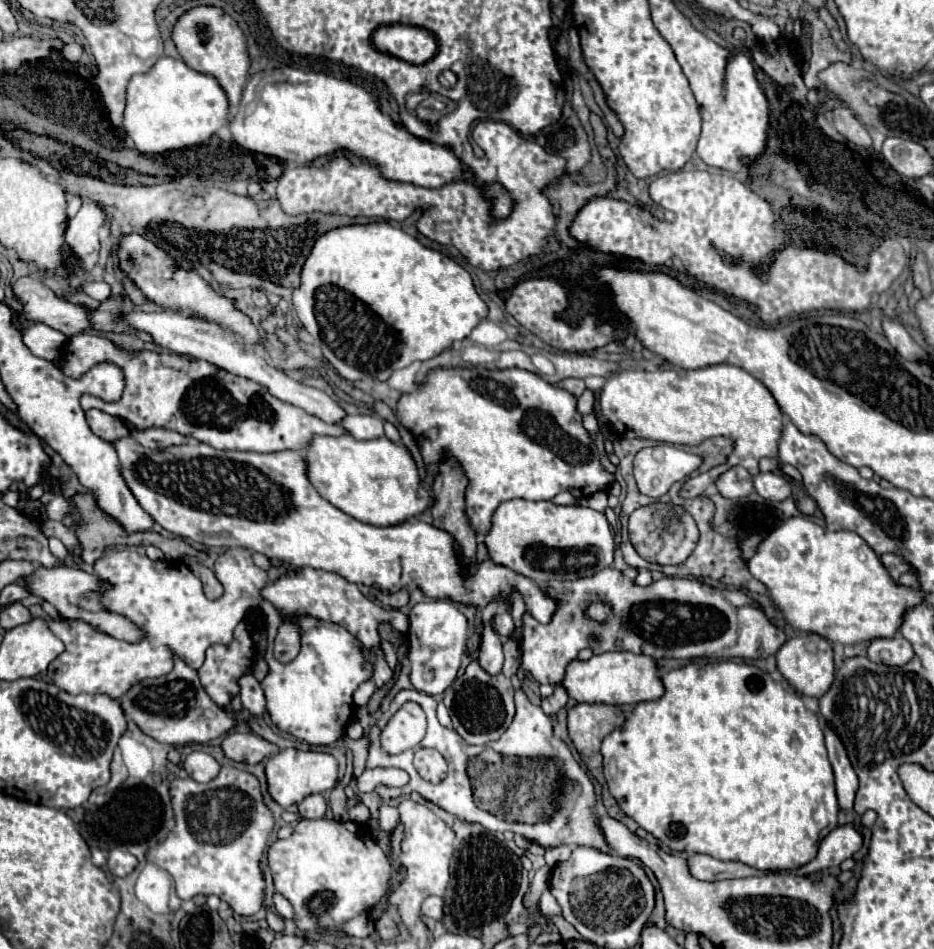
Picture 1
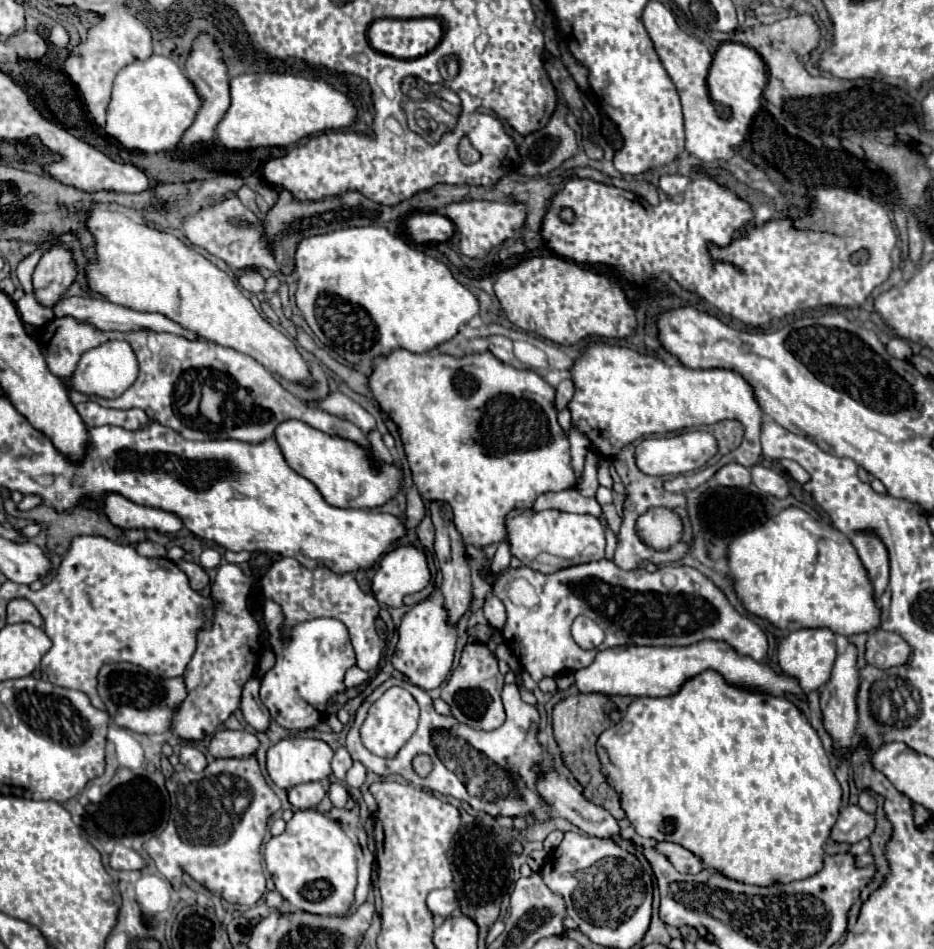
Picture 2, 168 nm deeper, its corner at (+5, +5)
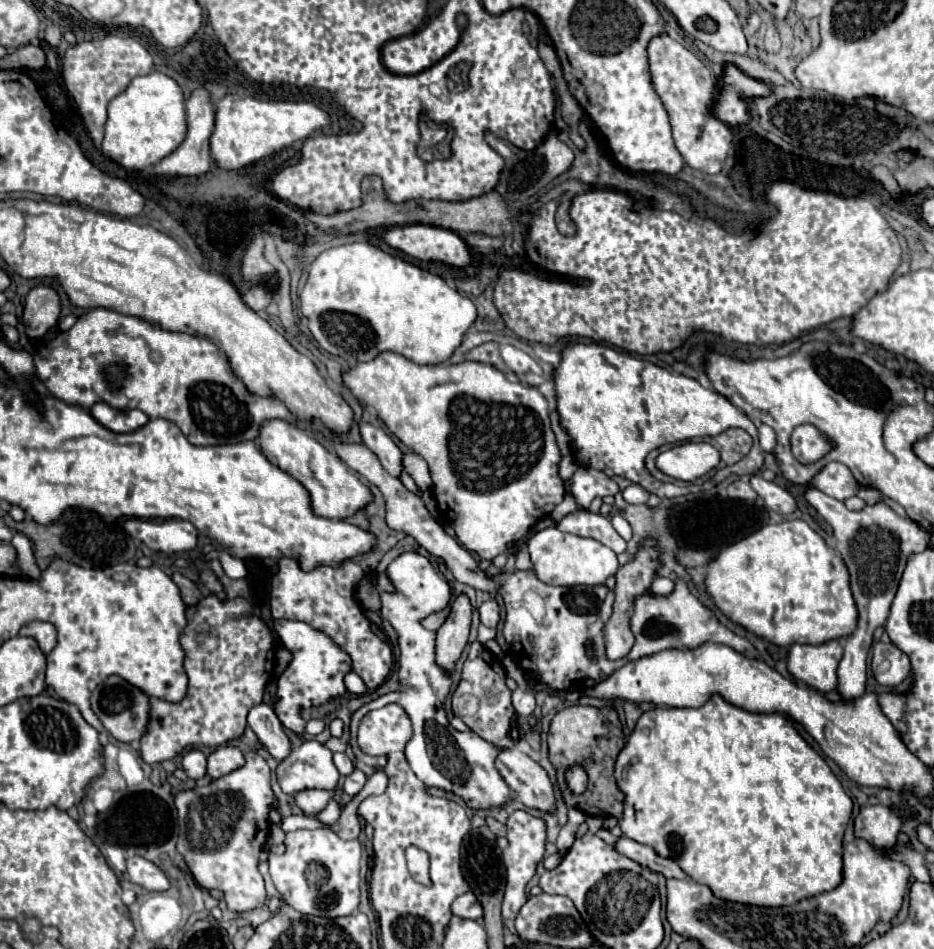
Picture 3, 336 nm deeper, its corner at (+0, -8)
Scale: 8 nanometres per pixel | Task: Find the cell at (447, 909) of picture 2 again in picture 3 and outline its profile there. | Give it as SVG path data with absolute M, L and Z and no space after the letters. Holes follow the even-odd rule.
M464 893L464 895L454 899L452 915L462 917L462 919L480 919L482 917L482 907L472 893Z

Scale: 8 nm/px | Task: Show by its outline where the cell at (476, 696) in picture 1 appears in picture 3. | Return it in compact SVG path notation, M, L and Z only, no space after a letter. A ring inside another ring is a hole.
M472 643L468 659L464 661L464 667L462 667L462 679L452 695L454 715L460 717L476 735L500 747L508 743L510 717L514 715L514 707L510 701L510 689L506 687L504 679L506 679L506 671L502 663L494 657L486 657L484 645Z

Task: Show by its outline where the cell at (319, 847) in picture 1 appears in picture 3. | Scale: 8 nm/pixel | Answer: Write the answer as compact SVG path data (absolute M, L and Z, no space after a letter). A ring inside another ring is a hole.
M330 829L286 833L286 851L268 859L274 887L282 899L304 915L346 917L360 905L360 841L342 841ZM314 863L314 865L312 865ZM310 883L322 883L320 887Z

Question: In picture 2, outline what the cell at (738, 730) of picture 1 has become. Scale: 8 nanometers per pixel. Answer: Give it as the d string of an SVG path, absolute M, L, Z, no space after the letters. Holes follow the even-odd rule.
M705 670L699 676L687 680L683 688L669 698L635 698L621 722L611 726L599 736L597 742L597 754L603 766L603 774L607 782L617 790L621 796L621 806L627 814L627 820L635 828L635 832L643 838L653 840L669 840L675 844L681 844L689 852L693 852L705 868L713 868L721 872L725 878L743 882L743 884L755 884L755 886L769 886L775 882L787 884L793 880L809 878L811 874L817 874L823 868L823 846L829 840L831 828L837 820L839 808L841 808L841 796L843 790L831 770L829 756L825 754L821 740L817 732L811 728L807 718L801 714L801 710L789 702L783 696L771 696L771 694L757 694L753 690L731 686L723 680L723 676L715 670Z

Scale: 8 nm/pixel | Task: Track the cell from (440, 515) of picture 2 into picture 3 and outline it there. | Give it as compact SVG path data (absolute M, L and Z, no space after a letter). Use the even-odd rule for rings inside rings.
M466 593L456 595L448 619L436 631L436 661L444 669L454 669L462 649L468 643L472 623L472 605Z

